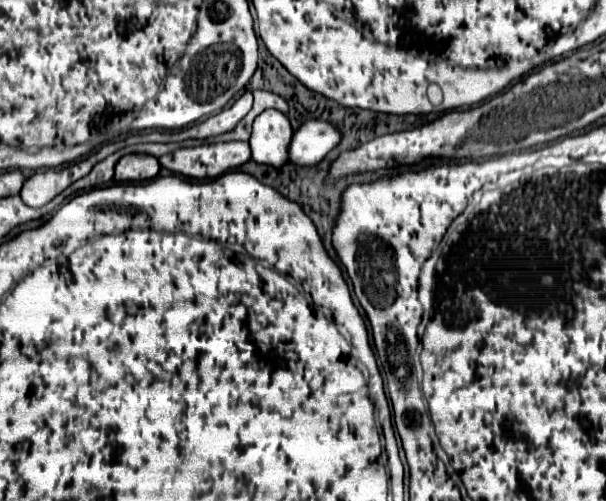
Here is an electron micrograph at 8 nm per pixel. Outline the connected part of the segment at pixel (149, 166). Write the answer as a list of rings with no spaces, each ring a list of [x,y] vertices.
[[[128,154],[116,164],[116,182],[144,182],[156,178],[160,172],[160,164],[156,158],[148,154]]]

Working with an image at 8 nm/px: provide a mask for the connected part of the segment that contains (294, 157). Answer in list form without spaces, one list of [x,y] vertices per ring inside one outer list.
[[[308,120],[302,124],[290,144],[290,162],[298,166],[316,166],[324,156],[336,148],[342,140],[342,132],[324,120]]]

